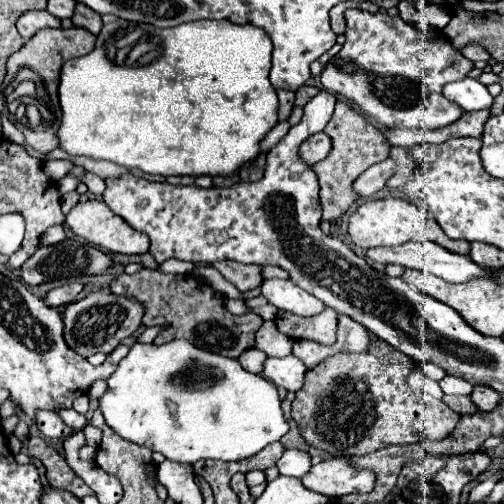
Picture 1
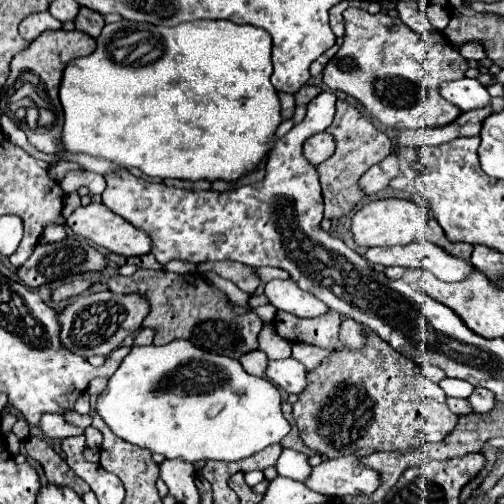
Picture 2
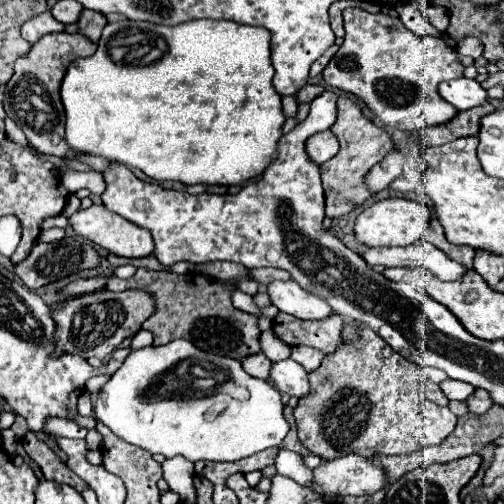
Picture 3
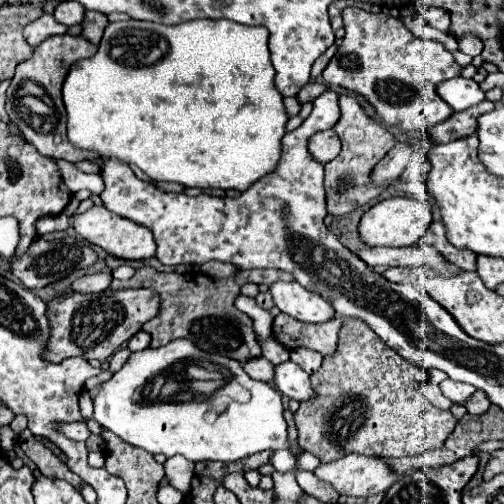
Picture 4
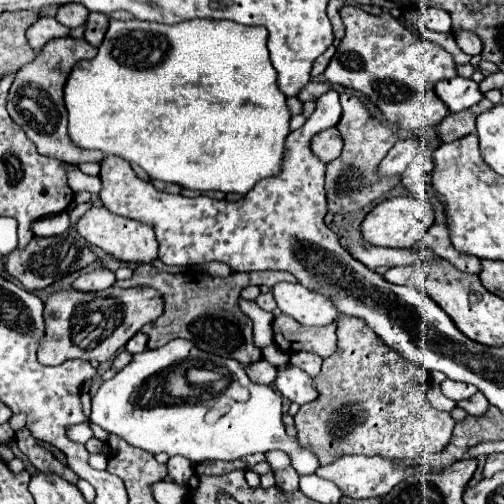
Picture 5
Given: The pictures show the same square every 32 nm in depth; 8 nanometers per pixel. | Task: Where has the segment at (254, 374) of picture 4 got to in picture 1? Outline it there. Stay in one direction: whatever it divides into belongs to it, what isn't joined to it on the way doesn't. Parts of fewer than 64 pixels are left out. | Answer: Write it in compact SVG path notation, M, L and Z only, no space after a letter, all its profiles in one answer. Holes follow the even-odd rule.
M252 348L252 350L248 350L248 352L242 352L242 356L238 358L238 362L242 364L244 370L248 370L248 372L252 372L252 374L262 374L262 370L264 370L264 360L266 360L266 358L268 358L268 356L266 356L264 352Z

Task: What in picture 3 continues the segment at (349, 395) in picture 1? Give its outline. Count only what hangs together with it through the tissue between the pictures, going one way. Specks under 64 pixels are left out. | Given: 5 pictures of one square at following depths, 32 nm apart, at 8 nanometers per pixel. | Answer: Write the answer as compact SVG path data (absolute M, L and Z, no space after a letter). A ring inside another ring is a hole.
M366 324L356 326L358 340L324 356L320 368L310 374L312 396L300 400L294 410L304 448L322 460L334 460L344 454L414 454L444 442L458 418L418 392L418 384L426 380L424 368L388 348Z

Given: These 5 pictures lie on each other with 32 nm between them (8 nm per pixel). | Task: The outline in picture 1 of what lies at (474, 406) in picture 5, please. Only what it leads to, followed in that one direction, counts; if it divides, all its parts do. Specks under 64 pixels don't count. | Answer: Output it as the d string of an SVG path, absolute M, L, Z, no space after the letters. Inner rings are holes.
M474 386L470 400L478 408L478 412L490 412L496 408L500 396L496 396L496 392L492 392L492 388L488 388L488 386Z

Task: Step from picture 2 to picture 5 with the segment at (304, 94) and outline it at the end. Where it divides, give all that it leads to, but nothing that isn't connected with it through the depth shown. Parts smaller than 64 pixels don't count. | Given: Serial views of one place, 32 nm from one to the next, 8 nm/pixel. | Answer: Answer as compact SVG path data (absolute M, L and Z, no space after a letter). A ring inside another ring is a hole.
M310 80L298 94L298 98L302 102L308 102L308 100L318 100L322 94L326 94L328 90L332 90L332 86L328 82L316 82L316 80Z

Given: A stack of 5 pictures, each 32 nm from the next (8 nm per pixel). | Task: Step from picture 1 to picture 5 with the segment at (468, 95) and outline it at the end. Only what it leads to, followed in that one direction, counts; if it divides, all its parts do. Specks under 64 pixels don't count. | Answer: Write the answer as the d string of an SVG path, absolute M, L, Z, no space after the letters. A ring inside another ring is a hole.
M454 76L454 78L436 82L434 92L438 94L438 98L446 104L446 108L450 112L466 110L484 98L484 94L478 90L478 84L474 80L462 78L462 76Z

